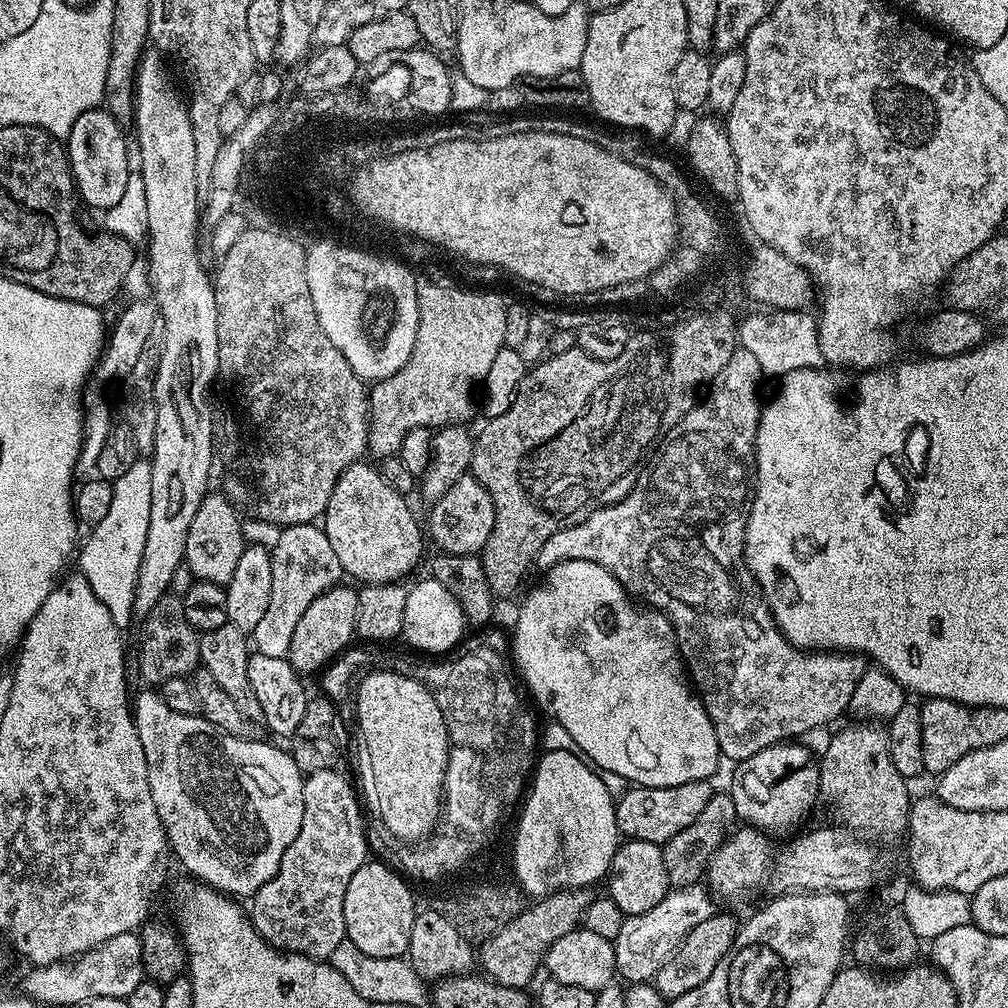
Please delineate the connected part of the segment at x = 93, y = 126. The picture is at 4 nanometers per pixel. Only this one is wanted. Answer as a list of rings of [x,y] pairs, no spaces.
[[[103,107],[83,112],[70,130],[66,147],[74,188],[79,199],[81,201],[84,199],[92,208],[110,209],[121,201],[122,194],[126,191],[127,176],[130,171],[128,164],[130,144],[129,141],[128,144],[124,141],[124,132],[125,129],[112,117],[112,113]]]

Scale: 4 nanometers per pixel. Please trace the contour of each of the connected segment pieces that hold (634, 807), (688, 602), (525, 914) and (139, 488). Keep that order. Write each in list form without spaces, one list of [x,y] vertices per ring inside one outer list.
[[[691,780],[682,786],[666,786],[665,788],[629,787],[619,793],[616,800],[616,822],[620,827],[621,837],[642,842],[654,842],[663,845],[678,830],[686,830],[694,818],[702,812],[706,802],[712,797],[713,785],[708,780]]]
[[[737,347],[736,353],[718,370],[718,374],[712,379],[712,383],[707,385],[706,395],[677,422],[675,431],[680,432],[680,437],[665,450],[660,456],[660,461],[656,465],[645,467],[636,479],[636,484],[616,504],[611,504],[605,508],[594,510],[594,514],[587,516],[582,522],[574,526],[559,528],[546,542],[542,542],[542,550],[538,550],[534,564],[538,569],[547,570],[556,564],[561,564],[567,560],[589,560],[614,574],[614,578],[633,598],[644,596],[643,603],[661,612],[664,617],[672,623],[672,629],[676,635],[676,647],[680,649],[680,658],[684,661],[687,675],[694,685],[700,700],[704,703],[706,714],[714,726],[714,734],[718,734],[718,746],[720,755],[725,761],[739,762],[750,758],[750,754],[758,754],[771,744],[791,741],[793,738],[800,738],[806,734],[806,730],[811,727],[822,728],[831,725],[831,720],[836,720],[840,715],[848,712],[848,703],[854,694],[854,686],[862,678],[866,667],[865,657],[850,652],[838,652],[835,650],[805,650],[795,648],[794,645],[783,634],[776,624],[776,619],[772,617],[771,610],[768,609],[767,602],[764,601],[764,590],[760,583],[754,578],[747,564],[744,563],[744,527],[748,521],[748,509],[752,506],[754,495],[754,477],[756,474],[756,431],[760,421],[760,410],[762,399],[756,391],[760,388],[762,373],[755,360],[754,354],[750,350]]]
[[[577,888],[575,890],[561,890],[558,892],[553,892],[551,896],[545,896],[543,898],[537,899],[535,902],[532,902],[532,905],[529,906],[528,909],[526,907],[523,910],[520,910],[516,913],[516,916],[509,921],[508,924],[505,924],[503,928],[499,928],[488,940],[485,940],[484,943],[481,943],[478,948],[478,964],[480,964],[484,969],[482,969],[483,975],[494,981],[495,984],[502,984],[504,986],[510,986],[511,988],[519,988],[521,990],[527,989],[529,986],[528,983],[531,982],[532,979],[536,976],[536,971],[541,971],[542,961],[544,959],[545,954],[548,952],[548,948],[554,943],[558,942],[558,938],[562,938],[562,934],[570,934],[574,929],[578,927],[581,923],[582,917],[584,915],[584,911],[586,910],[586,906],[591,903],[594,899],[593,893],[589,891],[588,888]]]
[[[138,458],[122,474],[122,478],[114,481],[114,499],[110,501],[110,510],[102,522],[98,522],[91,529],[88,541],[83,541],[82,547],[78,552],[78,564],[80,560],[79,575],[85,576],[90,582],[90,588],[94,594],[98,594],[98,602],[110,610],[110,618],[122,630],[127,629],[127,624],[134,620],[132,607],[134,606],[135,587],[138,586],[138,568],[142,566],[142,550],[146,546],[146,530],[150,530],[150,470],[151,463],[147,459]]]

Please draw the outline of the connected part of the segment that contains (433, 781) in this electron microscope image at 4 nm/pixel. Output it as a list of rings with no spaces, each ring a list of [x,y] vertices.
[[[372,670],[368,675],[360,679],[360,685],[354,693],[354,705],[356,704],[356,720],[360,723],[360,732],[364,735],[364,748],[368,751],[368,760],[372,763],[372,780],[376,783],[376,808],[380,811],[380,820],[385,824],[387,835],[400,842],[420,842],[435,829],[442,811],[442,797],[444,794],[444,775],[448,769],[448,750],[450,741],[448,739],[448,727],[443,720],[442,711],[438,708],[430,690],[422,685],[412,676],[404,676],[383,670]]]

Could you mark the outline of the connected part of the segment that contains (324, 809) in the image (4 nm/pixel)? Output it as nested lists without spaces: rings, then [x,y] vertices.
[[[336,768],[310,772],[304,778],[302,830],[286,846],[278,874],[250,897],[250,919],[257,934],[284,954],[327,961],[346,939],[342,902],[354,870],[370,856],[370,840],[364,837],[364,816],[352,784]]]

